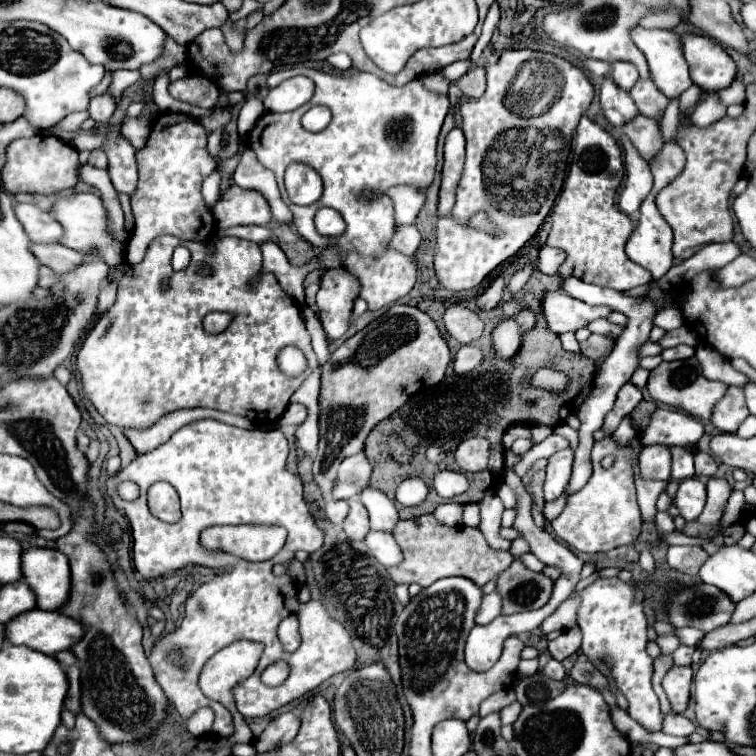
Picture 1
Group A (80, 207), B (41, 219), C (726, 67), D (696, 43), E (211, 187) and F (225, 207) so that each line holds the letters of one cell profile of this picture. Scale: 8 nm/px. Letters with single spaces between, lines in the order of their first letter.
A
B
C D
E
F

